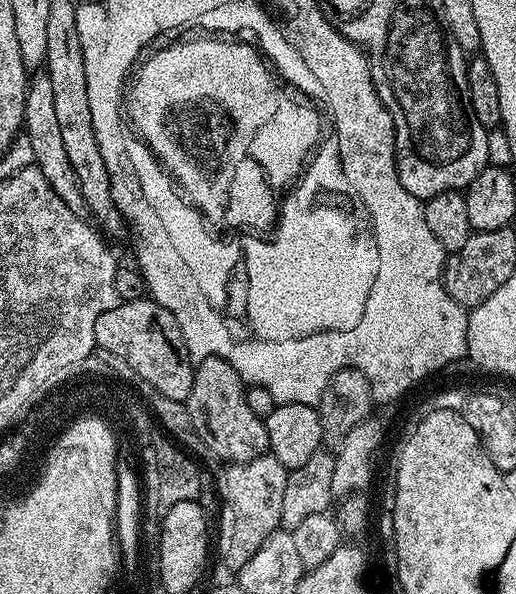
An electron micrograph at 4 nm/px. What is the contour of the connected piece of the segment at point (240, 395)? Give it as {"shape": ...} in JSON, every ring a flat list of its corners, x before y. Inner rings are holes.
{"shape":[[206,357,194,367,194,385,190,389,187,409,198,429,198,437,206,441,208,455,224,459,225,464,245,463,268,451,268,434,264,420,246,405,246,384,234,365,222,357]]}

